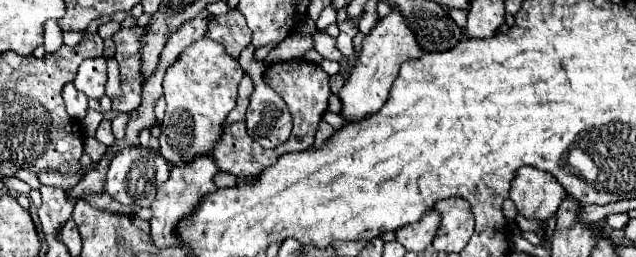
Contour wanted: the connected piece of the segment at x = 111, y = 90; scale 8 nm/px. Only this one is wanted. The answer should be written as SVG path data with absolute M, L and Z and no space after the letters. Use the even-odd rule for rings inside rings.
M106 59L108 63L108 83L106 83L106 95L114 97L120 95L120 73L118 73L118 63L116 59Z

